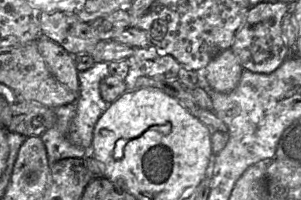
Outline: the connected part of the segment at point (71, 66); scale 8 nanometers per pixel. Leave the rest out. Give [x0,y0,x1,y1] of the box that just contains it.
[37,36,80,97]

